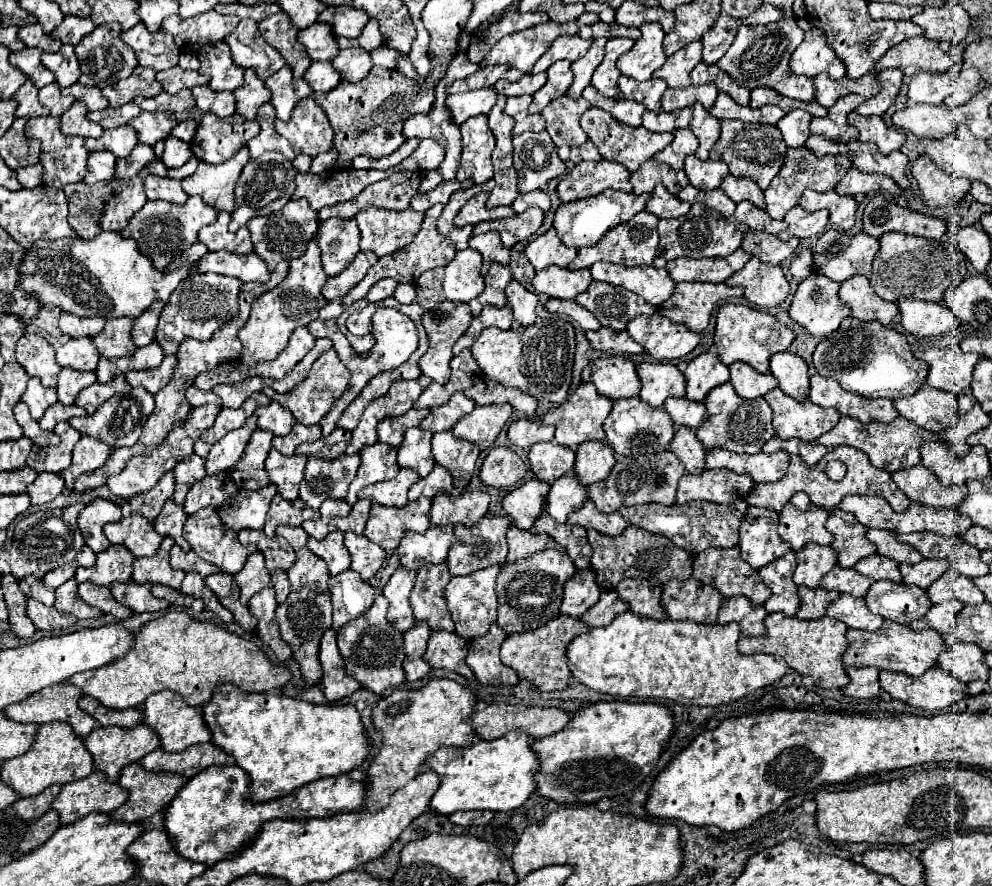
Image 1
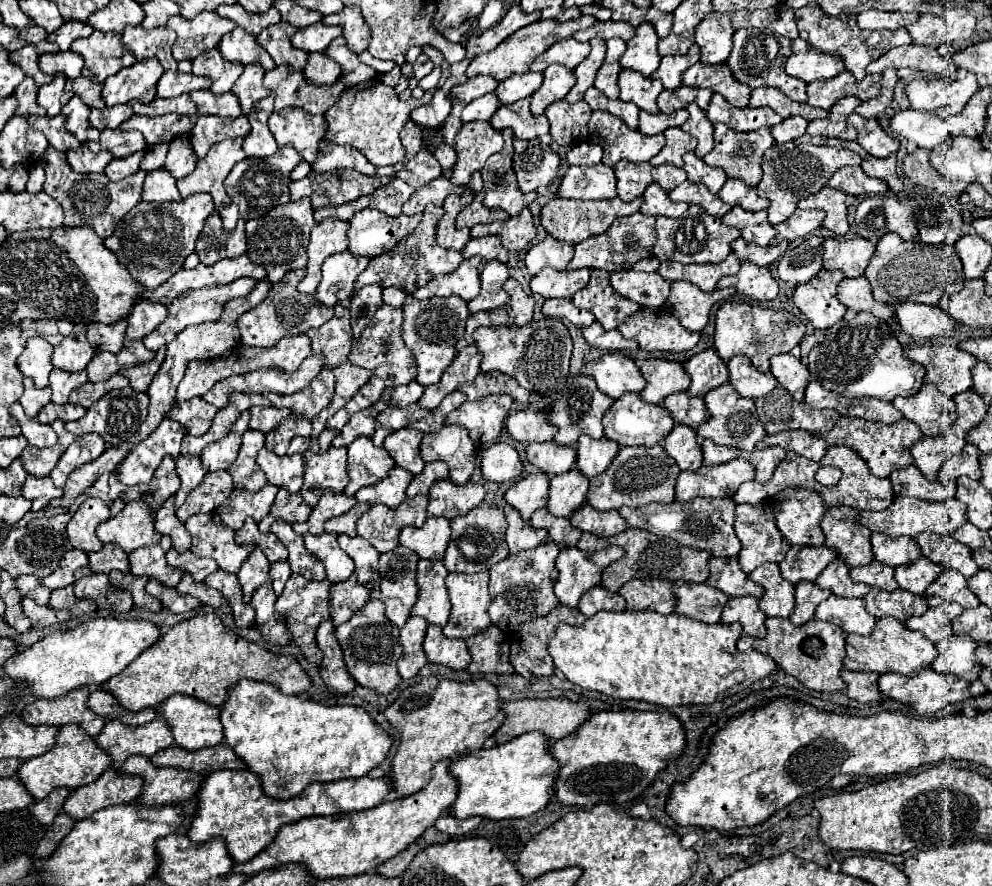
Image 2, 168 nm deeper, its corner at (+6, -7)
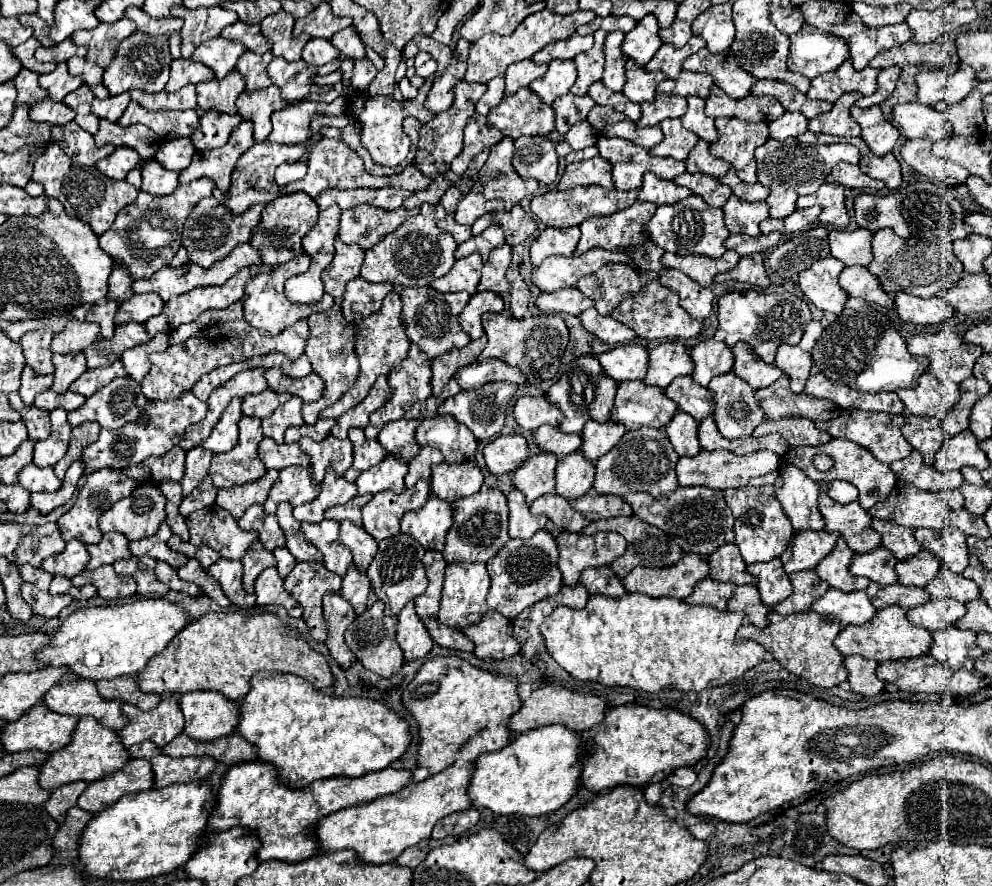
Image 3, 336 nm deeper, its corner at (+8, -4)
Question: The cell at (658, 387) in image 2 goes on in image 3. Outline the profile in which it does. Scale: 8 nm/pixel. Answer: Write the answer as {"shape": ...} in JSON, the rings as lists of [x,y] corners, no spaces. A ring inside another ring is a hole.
{"shape":[[[662,341],[650,351],[650,367],[644,381],[666,389],[676,377],[690,375],[692,371],[694,363],[688,349],[680,341]]]}

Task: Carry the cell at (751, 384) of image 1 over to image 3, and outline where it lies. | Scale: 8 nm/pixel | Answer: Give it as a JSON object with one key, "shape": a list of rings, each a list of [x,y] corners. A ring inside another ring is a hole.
{"shape":[[[736,343],[732,347],[734,355],[736,355],[736,363],[734,363],[734,373],[744,379],[752,389],[762,389],[772,385],[776,379],[782,377],[782,371],[776,365],[768,365],[764,363],[746,343]]]}

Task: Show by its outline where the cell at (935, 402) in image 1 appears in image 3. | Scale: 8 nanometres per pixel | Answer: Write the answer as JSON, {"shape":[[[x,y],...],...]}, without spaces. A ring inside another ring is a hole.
{"shape":[[[924,373],[914,389],[898,389],[898,397],[906,409],[920,417],[938,417],[940,421],[958,401],[958,385],[942,381],[934,373]]]}

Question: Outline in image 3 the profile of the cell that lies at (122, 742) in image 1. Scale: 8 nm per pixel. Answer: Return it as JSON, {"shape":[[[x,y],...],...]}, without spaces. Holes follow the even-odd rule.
{"shape":[[[166,695],[152,711],[140,711],[128,703],[122,705],[122,711],[130,719],[130,723],[118,731],[124,747],[132,747],[142,741],[152,741],[158,747],[164,747],[184,731],[184,715],[176,695]]]}

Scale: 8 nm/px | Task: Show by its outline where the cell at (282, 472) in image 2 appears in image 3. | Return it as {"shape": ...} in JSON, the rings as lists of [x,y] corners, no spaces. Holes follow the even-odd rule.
{"shape":[[[264,437],[260,441],[260,457],[268,469],[284,469],[290,465],[310,465],[308,453],[304,453],[298,443],[282,443],[278,445],[270,437]]]}

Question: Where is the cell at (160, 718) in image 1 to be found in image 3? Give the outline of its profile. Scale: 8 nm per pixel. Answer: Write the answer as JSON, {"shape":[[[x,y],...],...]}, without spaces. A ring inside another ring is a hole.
{"shape":[[[192,691],[180,697],[186,717],[186,733],[198,741],[212,741],[236,731],[240,703],[226,699],[218,691]]]}

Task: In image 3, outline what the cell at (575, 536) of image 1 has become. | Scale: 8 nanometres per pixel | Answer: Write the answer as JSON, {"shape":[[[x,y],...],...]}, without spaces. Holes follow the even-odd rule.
{"shape":[[[548,493],[544,497],[538,497],[530,505],[532,515],[548,515],[550,521],[554,521],[562,531],[582,531],[582,527],[588,525],[582,513],[574,511],[570,507],[570,501],[562,495]]]}

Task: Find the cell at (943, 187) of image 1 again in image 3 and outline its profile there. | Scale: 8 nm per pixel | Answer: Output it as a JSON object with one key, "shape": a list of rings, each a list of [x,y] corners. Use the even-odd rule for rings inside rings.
{"shape":[[[910,139],[902,145],[902,159],[920,175],[942,181],[946,185],[958,185],[964,183],[970,175],[968,169],[964,169],[958,163],[952,163],[944,157],[936,157],[932,153],[932,141],[930,139]]]}

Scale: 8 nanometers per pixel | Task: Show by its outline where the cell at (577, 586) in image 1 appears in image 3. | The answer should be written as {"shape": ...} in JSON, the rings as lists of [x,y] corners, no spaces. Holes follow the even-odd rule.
{"shape":[[[562,531],[556,543],[560,551],[558,569],[562,571],[564,585],[574,585],[586,567],[610,565],[626,549],[624,537],[614,531],[598,531],[594,535]]]}

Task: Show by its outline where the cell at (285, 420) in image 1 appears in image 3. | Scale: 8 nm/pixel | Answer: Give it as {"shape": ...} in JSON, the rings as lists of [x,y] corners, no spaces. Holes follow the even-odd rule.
{"shape":[[[264,389],[262,393],[256,393],[256,395],[248,393],[242,403],[242,413],[266,419],[276,411],[276,407],[288,401],[288,397],[290,397],[288,393],[274,393],[272,389]]]}

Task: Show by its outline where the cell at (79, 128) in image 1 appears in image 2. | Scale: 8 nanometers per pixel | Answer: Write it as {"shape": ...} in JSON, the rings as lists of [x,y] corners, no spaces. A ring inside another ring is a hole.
{"shape":[[[74,96],[64,108],[62,114],[66,116],[66,130],[70,134],[74,134],[80,142],[88,142],[88,140],[98,140],[100,132],[96,128],[88,126],[88,114],[90,110],[86,108],[86,104],[80,100],[80,96]]]}

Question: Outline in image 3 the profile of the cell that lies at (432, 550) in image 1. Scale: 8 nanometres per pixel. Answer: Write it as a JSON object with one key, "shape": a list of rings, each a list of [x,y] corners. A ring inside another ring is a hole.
{"shape":[[[430,495],[424,507],[416,511],[408,511],[402,517],[402,531],[412,535],[424,549],[442,551],[444,537],[452,527],[452,507],[444,499],[436,499]]]}

